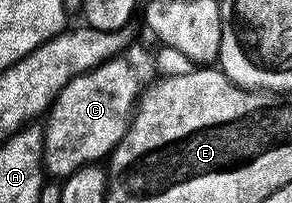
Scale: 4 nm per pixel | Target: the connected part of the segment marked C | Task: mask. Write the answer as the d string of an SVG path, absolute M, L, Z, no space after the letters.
M128 45L114 58L98 63L92 71L73 77L53 100L43 127L43 165L48 176L66 177L78 167L98 164L122 141L137 110L141 88L157 75L149 51L147 55L145 48L135 46Z

